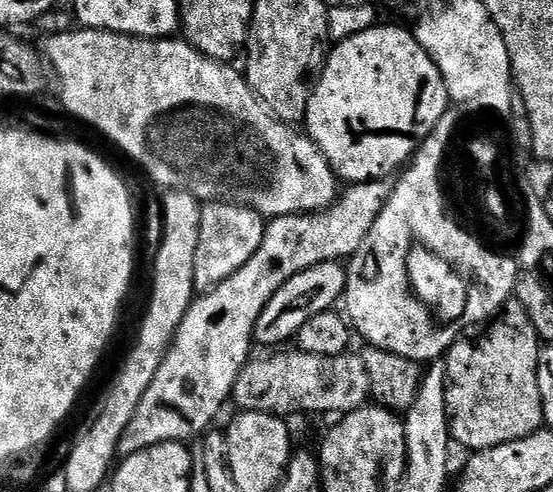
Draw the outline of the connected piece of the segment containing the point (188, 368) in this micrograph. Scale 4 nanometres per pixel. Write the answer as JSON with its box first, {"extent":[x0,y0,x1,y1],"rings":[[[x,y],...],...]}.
{"extent":[118,179,393,458],"rings":[[[384,179],[352,183],[345,188],[348,190],[345,193],[343,190],[338,200],[326,209],[313,214],[295,213],[289,217],[274,217],[267,222],[262,243],[258,251],[254,251],[250,263],[234,271],[234,275],[230,275],[230,279],[226,279],[222,284],[197,296],[186,311],[176,337],[154,375],[154,383],[146,387],[146,395],[142,395],[138,411],[134,411],[134,419],[130,419],[126,431],[122,431],[122,439],[118,443],[118,454],[121,458],[134,455],[139,449],[154,447],[158,443],[188,443],[191,442],[191,437],[199,438],[213,428],[212,420],[219,415],[224,404],[229,404],[234,383],[253,356],[256,324],[266,303],[270,303],[274,294],[294,275],[318,263],[348,259],[357,253],[366,235],[370,235],[370,227],[374,227],[382,207],[386,207],[388,196],[392,194],[393,186],[387,185],[388,183]]]}

